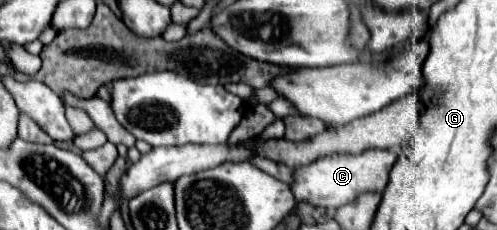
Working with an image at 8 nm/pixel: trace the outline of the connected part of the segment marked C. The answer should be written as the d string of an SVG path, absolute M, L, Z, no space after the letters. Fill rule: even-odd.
M365 150L361 154L339 154L319 158L309 166L295 168L295 182L291 190L297 202L309 202L323 208L339 208L343 204L355 202L361 194L383 192L389 182L389 172L397 160L391 150Z

